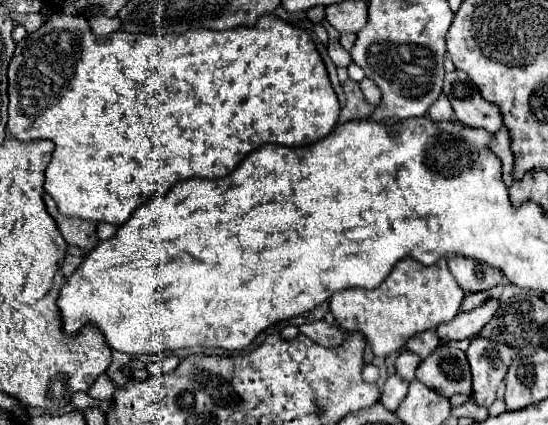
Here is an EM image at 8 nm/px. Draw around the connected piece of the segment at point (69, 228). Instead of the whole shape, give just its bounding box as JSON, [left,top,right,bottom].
[43,192,99,252]

